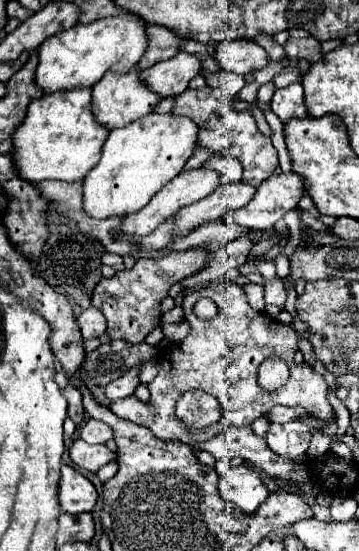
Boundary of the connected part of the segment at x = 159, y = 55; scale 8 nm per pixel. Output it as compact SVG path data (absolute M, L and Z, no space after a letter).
M148 24L148 42L150 42L148 50L138 62L138 66L142 70L154 66L160 60L168 60L168 58L176 56L182 50L184 38L166 26Z

